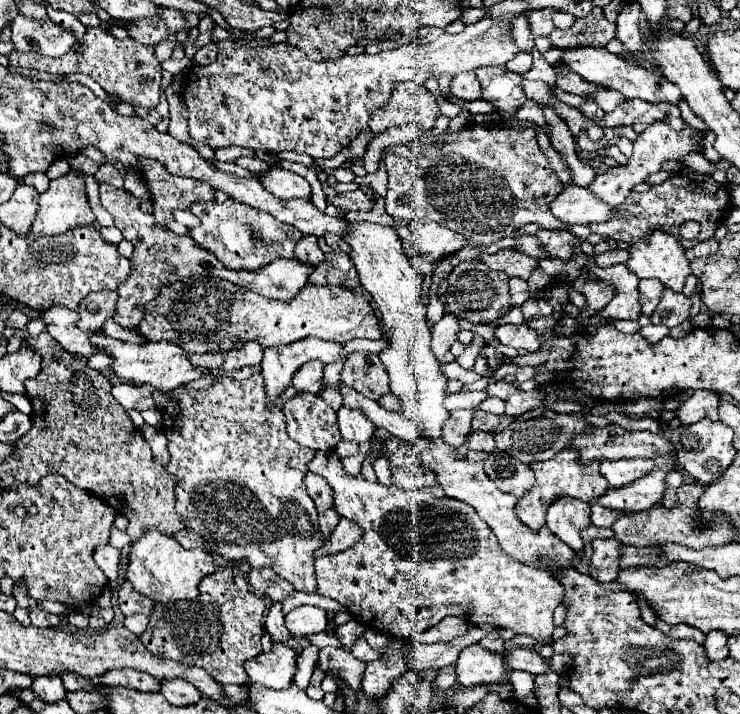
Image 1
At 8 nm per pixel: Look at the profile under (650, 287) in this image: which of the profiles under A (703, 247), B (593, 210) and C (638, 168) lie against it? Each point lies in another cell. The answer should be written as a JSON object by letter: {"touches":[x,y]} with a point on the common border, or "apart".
{"A":"apart","B":"apart","C":"apart"}

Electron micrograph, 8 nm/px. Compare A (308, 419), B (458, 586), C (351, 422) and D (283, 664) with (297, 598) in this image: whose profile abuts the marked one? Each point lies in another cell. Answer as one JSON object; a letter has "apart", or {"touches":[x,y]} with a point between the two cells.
{"A":"apart","B":{"touches":[330,598]},"C":"apart","D":"apart"}

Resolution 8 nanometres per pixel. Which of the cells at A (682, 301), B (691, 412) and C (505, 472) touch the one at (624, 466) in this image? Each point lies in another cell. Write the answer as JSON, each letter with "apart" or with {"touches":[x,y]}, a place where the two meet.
{"A":"apart","B":"apart","C":"apart"}

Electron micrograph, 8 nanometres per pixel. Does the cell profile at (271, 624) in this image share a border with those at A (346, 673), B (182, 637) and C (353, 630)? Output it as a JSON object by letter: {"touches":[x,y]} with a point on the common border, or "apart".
{"A":"apart","B":{"touches":[263,617]},"C":"apart"}

